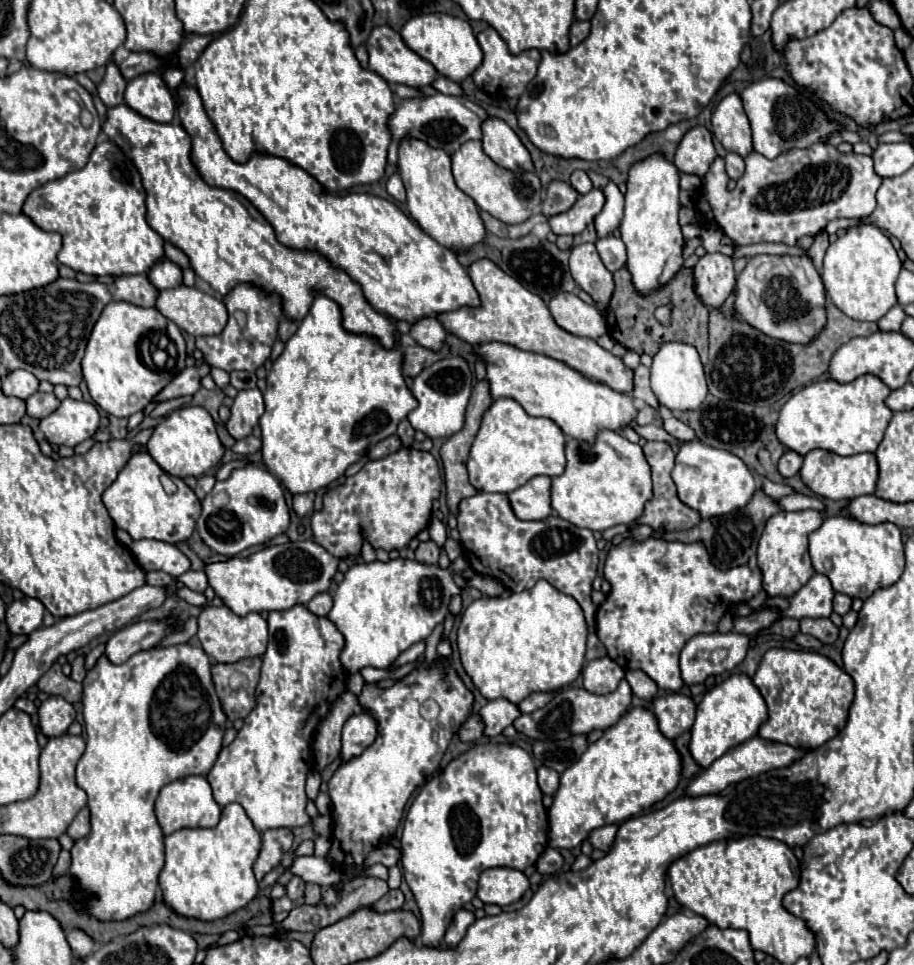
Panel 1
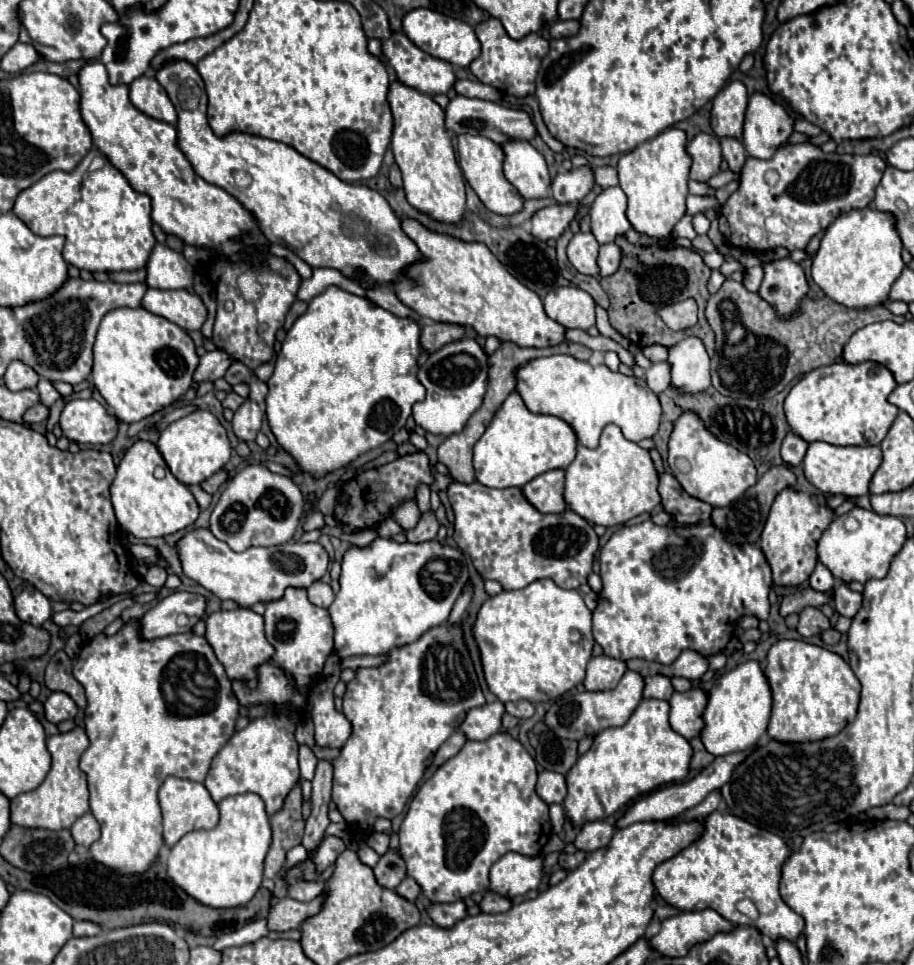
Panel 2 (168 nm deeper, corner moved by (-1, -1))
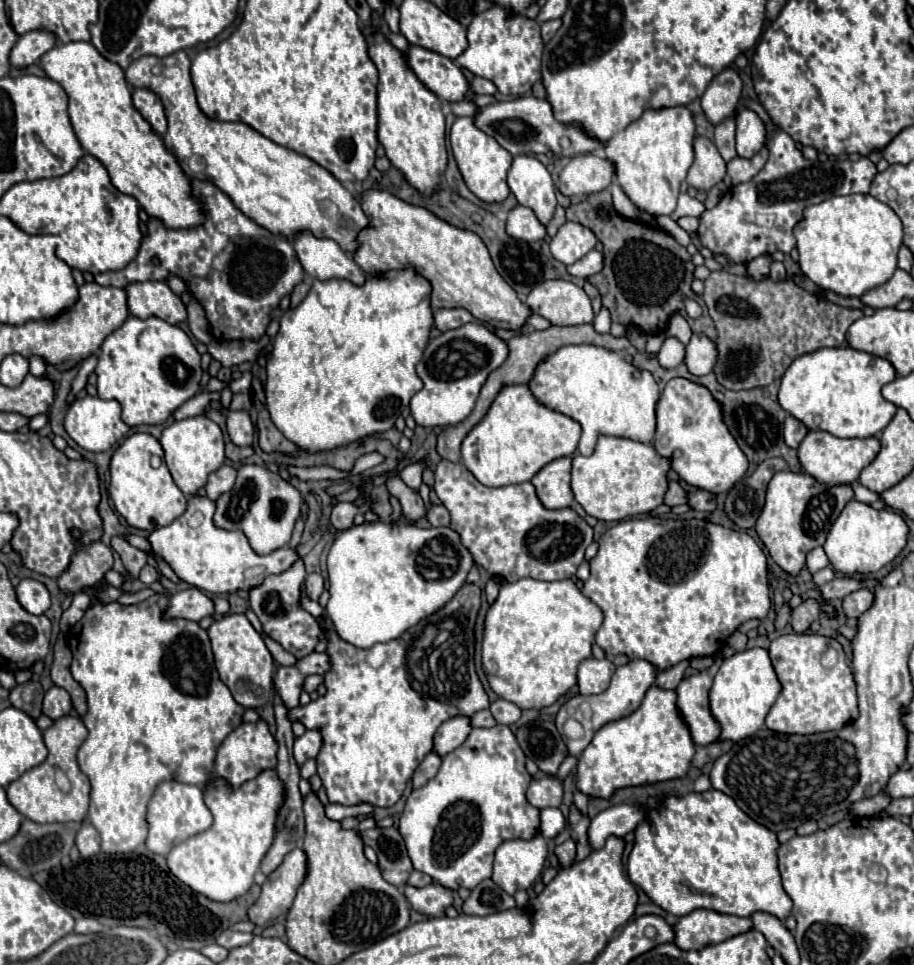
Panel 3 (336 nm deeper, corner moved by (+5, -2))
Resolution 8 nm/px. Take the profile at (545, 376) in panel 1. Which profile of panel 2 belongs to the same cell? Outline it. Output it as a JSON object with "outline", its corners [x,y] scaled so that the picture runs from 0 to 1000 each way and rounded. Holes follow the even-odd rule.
{"outline":[[[608,367],[600,371],[586,371],[567,383],[565,402],[578,421],[586,429],[604,429],[619,435],[637,462],[652,464],[654,452],[663,439],[674,439],[681,450],[700,458],[713,454],[720,448],[724,421],[720,410],[709,402],[707,394],[696,390],[685,390],[681,385],[670,385],[665,379],[648,379],[643,375],[630,373],[624,367]]]}

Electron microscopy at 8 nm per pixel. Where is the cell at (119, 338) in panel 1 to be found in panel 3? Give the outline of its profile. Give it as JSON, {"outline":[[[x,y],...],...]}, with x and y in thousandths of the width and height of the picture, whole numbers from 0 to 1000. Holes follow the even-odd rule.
{"outline":[[[140,326],[138,333],[112,353],[107,364],[107,378],[103,387],[107,389],[107,395],[105,395],[107,411],[127,413],[133,420],[133,436],[140,438],[142,442],[179,438],[190,424],[195,424],[201,416],[214,409],[221,393],[219,366],[214,364],[212,355],[197,339],[186,337],[173,328],[153,331],[147,326]]]}

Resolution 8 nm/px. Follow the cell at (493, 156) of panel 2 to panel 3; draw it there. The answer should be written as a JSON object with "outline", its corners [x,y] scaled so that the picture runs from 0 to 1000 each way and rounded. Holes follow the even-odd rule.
{"outline":[[[503,121],[492,134],[492,148],[495,148],[495,159],[501,169],[501,175],[508,183],[510,194],[527,208],[532,210],[549,210],[556,202],[558,196],[554,192],[554,179],[560,171],[560,161],[549,154],[538,142],[527,138],[525,134],[519,132],[516,121]]]}

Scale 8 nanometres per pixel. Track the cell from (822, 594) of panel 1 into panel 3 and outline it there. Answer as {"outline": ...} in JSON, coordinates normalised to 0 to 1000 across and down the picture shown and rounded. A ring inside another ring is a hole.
{"outline":[[[893,567],[893,569],[888,569],[888,571],[884,573],[884,577],[882,577],[882,585],[884,585],[886,596],[891,596],[891,594],[895,594],[897,590],[906,588],[908,581],[906,581],[902,569],[899,569],[899,567]]]}

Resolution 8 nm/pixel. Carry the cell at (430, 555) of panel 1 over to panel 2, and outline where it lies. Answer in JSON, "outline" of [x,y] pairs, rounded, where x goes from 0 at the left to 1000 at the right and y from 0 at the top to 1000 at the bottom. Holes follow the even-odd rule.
{"outline":[[[473,528],[460,533],[457,543],[451,549],[444,549],[444,558],[449,562],[464,562],[464,560],[475,560],[479,551],[479,539]]]}

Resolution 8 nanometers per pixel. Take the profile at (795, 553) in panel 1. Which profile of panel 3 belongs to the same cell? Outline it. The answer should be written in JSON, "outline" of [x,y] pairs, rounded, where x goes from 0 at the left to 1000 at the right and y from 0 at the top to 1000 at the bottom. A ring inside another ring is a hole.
{"outline":[[[853,488],[840,501],[838,523],[827,540],[827,552],[847,583],[853,585],[862,596],[873,596],[882,585],[882,575],[891,567],[902,565],[910,542],[915,540],[923,523],[932,519],[932,515],[934,511],[930,503],[915,503],[906,507],[882,490]]]}

